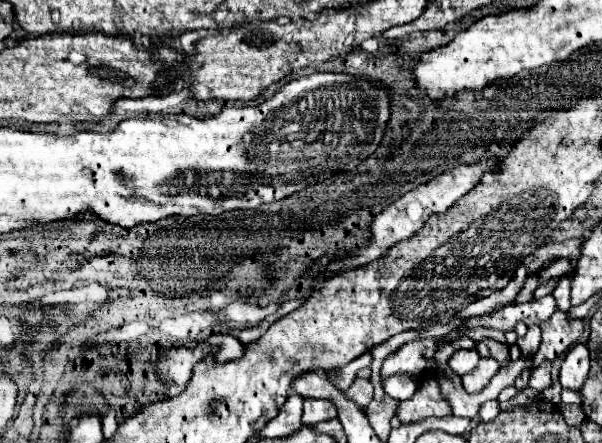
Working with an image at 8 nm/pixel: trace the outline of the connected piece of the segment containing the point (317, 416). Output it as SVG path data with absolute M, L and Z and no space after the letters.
M307 398L303 400L303 424L319 424L325 420L331 420L337 416L335 404L329 400L315 400L315 398Z

